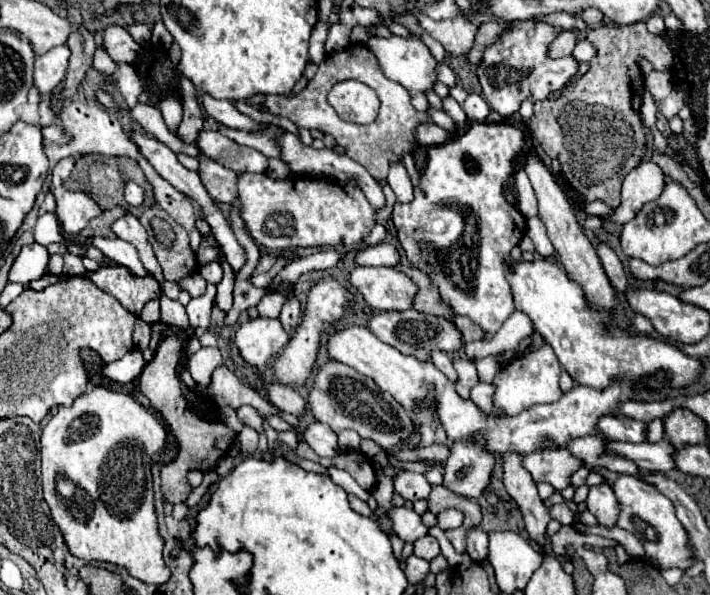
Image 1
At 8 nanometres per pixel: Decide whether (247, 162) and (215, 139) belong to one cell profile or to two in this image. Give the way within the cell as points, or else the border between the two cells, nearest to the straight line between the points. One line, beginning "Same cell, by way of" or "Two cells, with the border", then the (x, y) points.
Same cell, by way of (227, 146)

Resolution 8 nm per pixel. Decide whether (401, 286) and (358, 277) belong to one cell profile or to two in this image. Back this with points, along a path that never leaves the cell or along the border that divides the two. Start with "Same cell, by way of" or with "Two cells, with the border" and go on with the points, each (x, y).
Same cell, by way of (384, 280)

